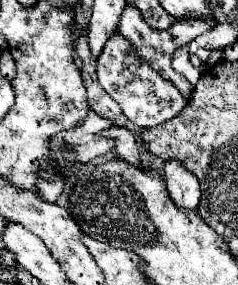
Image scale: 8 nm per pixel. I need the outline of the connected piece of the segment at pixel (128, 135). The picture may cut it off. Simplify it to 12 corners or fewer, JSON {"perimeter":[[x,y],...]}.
{"perimeter":[[111,127],[101,135],[115,139],[119,157],[139,169],[141,141],[125,127]]}

